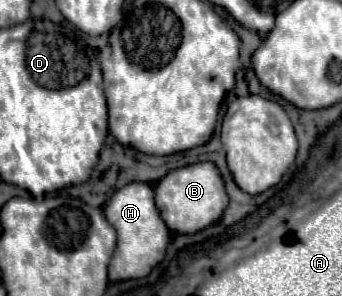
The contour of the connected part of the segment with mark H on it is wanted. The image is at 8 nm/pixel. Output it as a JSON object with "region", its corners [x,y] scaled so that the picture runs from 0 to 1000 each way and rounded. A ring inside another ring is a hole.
{"region":[[[383,615],[319,669],[301,716],[313,750],[342,777],[342,838],[319,892],[319,946],[424,939],[477,878],[494,824],[494,770],[482,770],[482,750],[453,703],[447,635],[436,622]]]}

